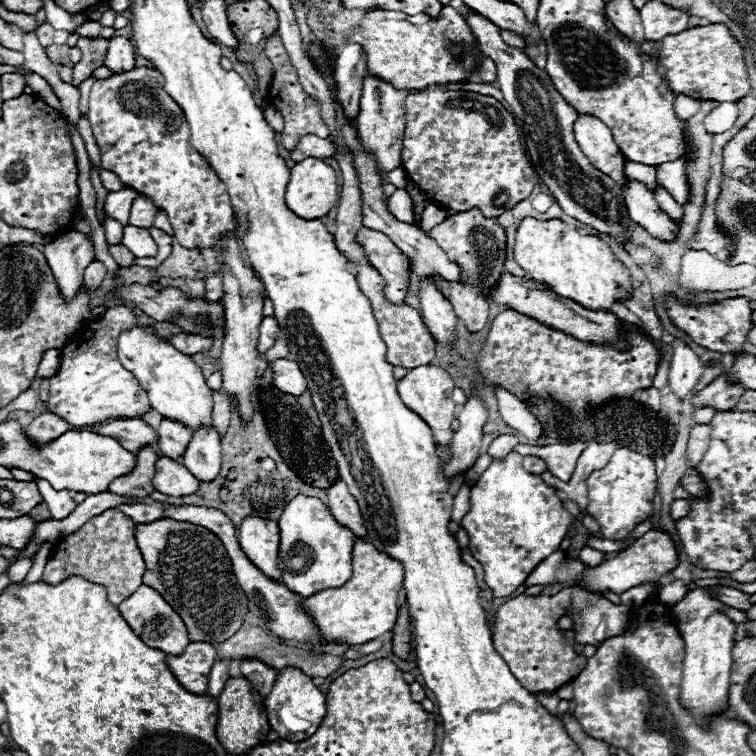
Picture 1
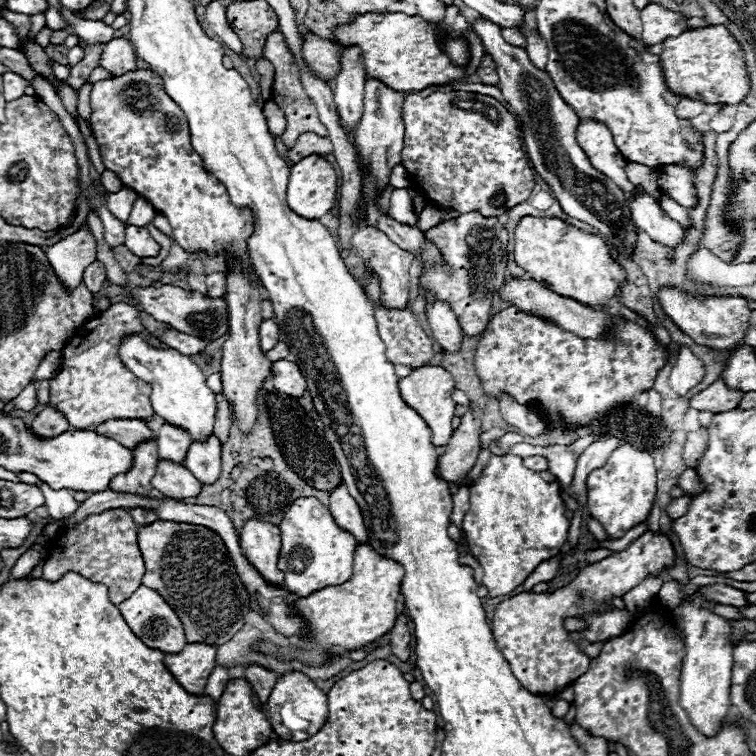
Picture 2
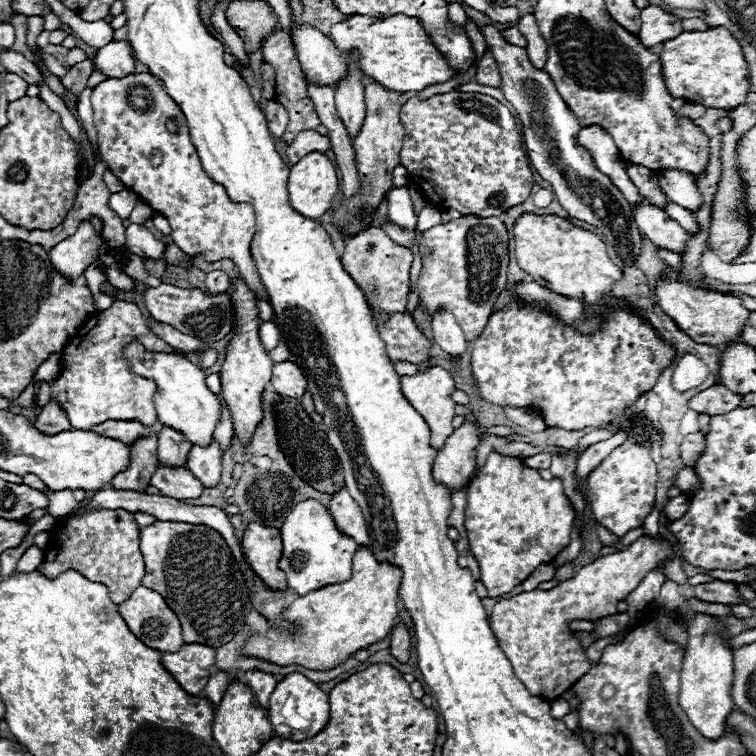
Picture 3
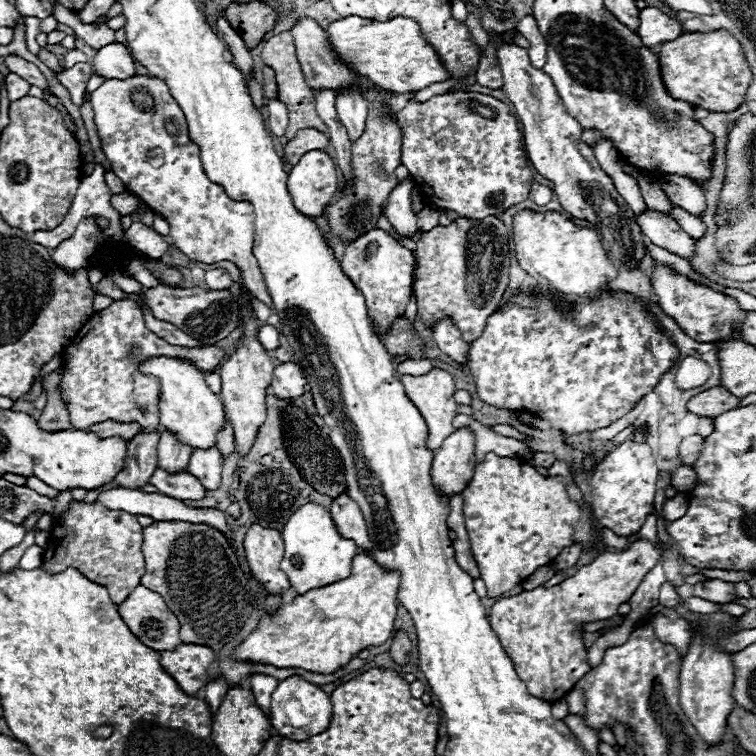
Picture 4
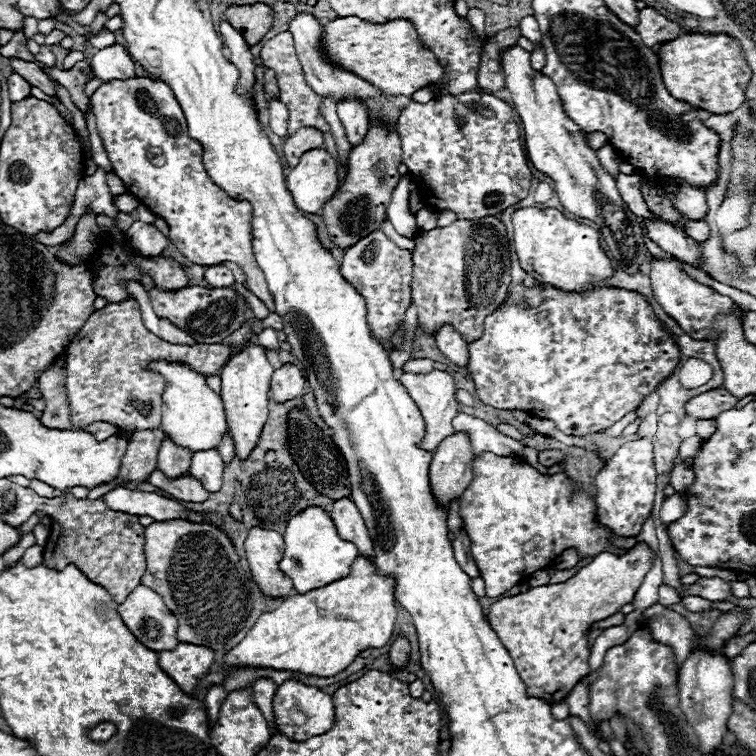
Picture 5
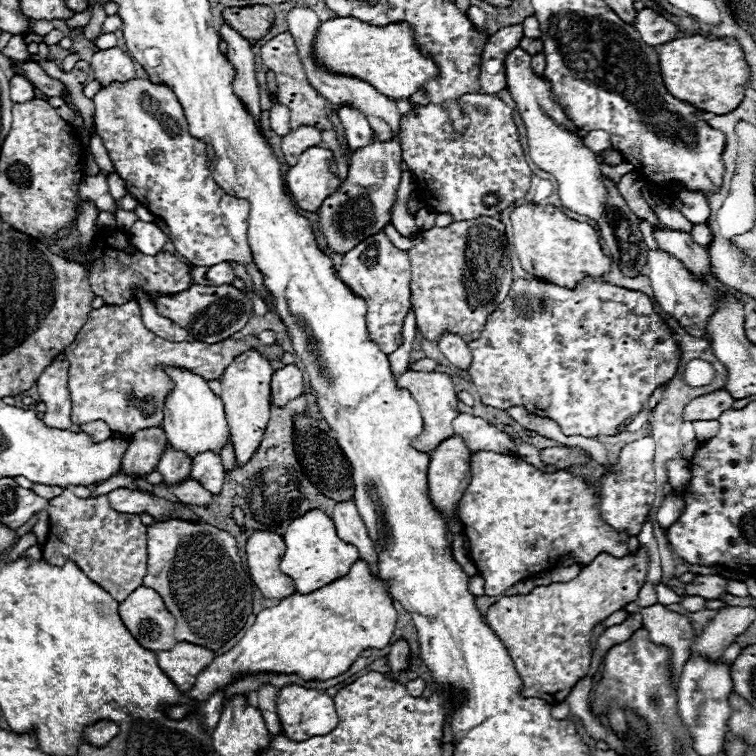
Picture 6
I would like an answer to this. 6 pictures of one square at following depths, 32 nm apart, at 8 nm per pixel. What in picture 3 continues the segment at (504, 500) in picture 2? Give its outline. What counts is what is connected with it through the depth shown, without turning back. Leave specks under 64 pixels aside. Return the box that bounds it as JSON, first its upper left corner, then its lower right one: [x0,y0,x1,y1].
[464,452,576,598]

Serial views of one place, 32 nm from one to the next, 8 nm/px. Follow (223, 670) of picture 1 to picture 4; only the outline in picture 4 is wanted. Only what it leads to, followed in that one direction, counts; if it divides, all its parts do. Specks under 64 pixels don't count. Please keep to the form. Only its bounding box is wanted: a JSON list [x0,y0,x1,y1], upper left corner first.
[202,676,228,714]

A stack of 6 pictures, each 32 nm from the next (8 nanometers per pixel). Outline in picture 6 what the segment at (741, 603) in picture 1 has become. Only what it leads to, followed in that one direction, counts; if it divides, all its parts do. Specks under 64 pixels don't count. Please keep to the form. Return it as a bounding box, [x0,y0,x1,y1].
[686,576,728,600]

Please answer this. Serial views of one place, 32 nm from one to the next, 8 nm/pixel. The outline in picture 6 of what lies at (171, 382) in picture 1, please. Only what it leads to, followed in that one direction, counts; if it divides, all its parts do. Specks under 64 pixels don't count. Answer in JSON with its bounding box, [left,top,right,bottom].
[162,366,230,458]

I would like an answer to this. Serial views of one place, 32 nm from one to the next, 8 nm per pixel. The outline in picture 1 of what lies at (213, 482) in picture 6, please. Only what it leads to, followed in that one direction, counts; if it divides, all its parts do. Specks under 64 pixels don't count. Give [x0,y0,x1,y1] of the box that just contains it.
[182,426,222,482]

